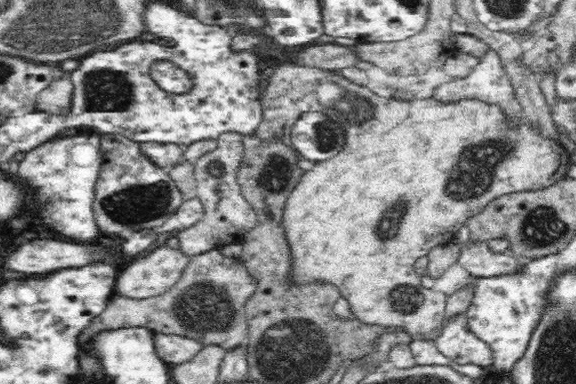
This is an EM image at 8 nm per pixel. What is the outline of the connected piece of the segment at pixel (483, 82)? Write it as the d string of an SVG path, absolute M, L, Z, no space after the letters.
M490 50L466 77L445 82L436 87L433 93L432 97L434 99L438 99L438 101L444 99L446 104L453 104L459 100L482 100L482 102L487 104L498 104L498 107L501 107L502 111L505 112L505 121L508 124L520 124L522 119L524 119L523 107L516 97L508 72L494 50Z

